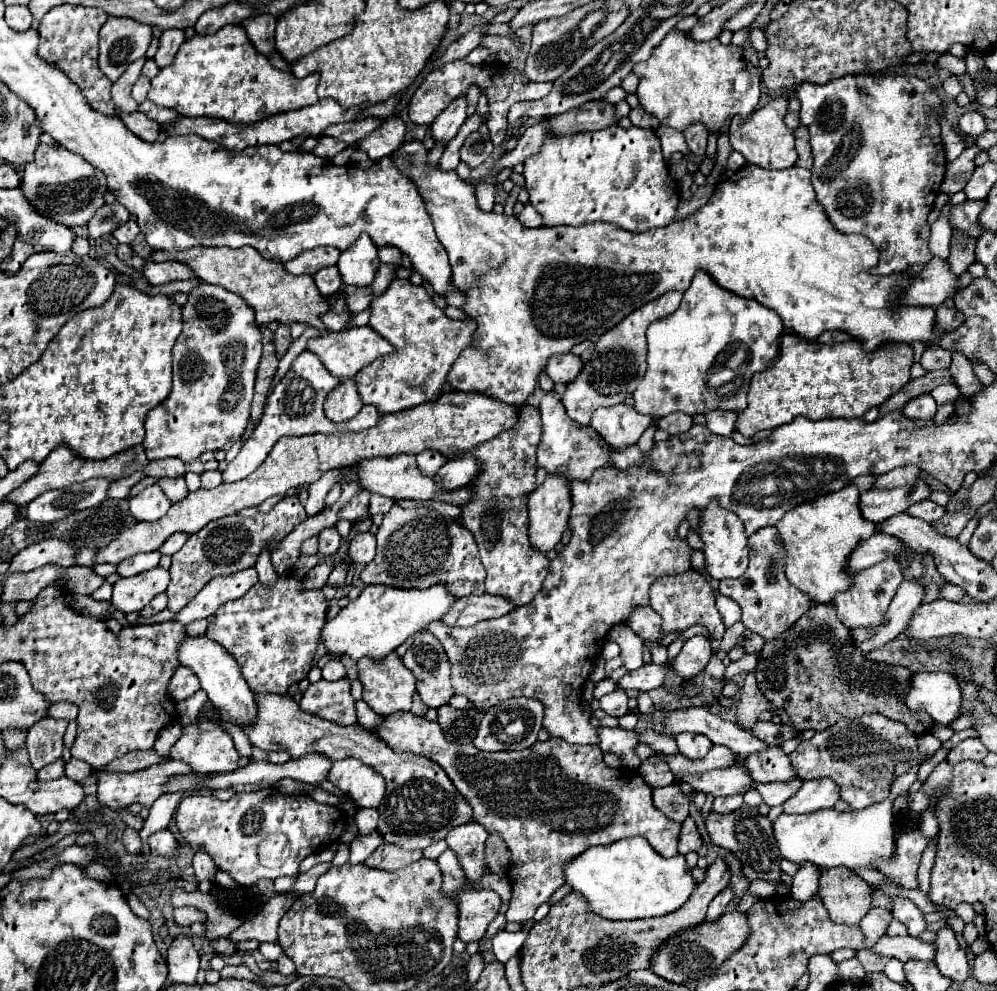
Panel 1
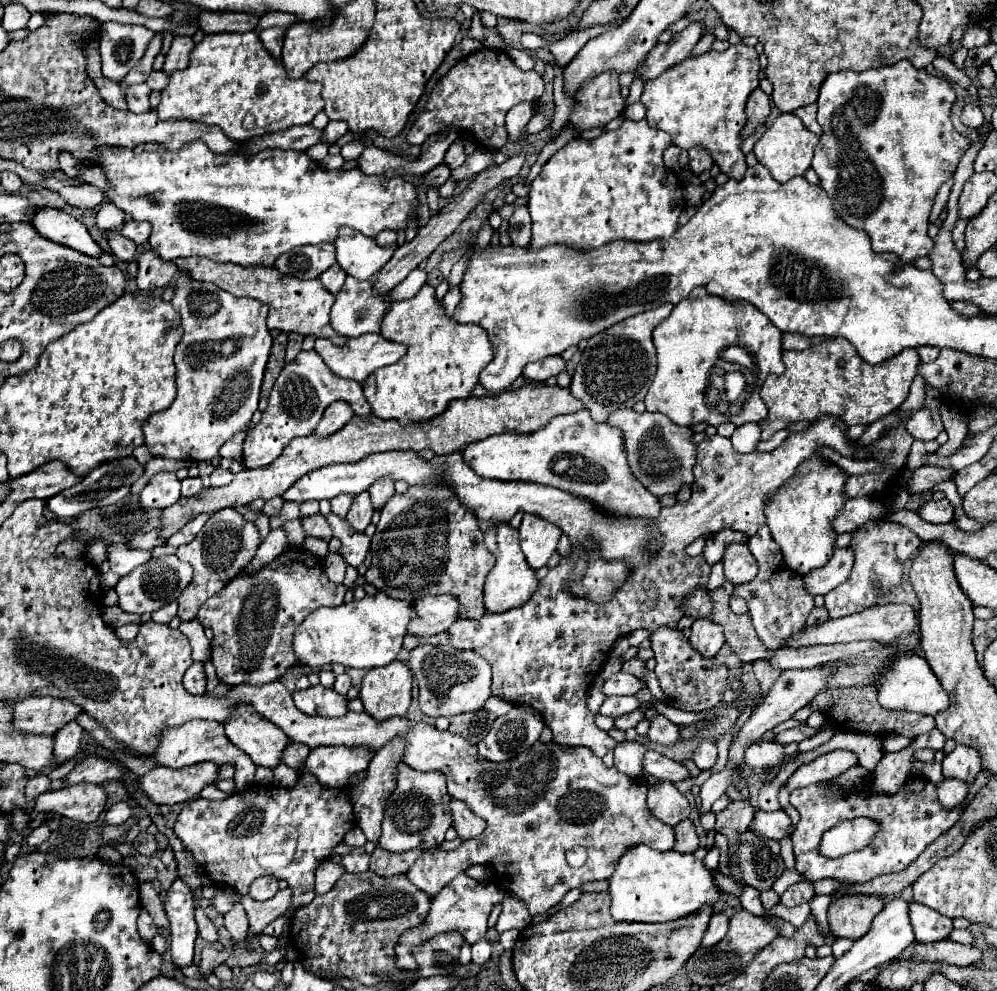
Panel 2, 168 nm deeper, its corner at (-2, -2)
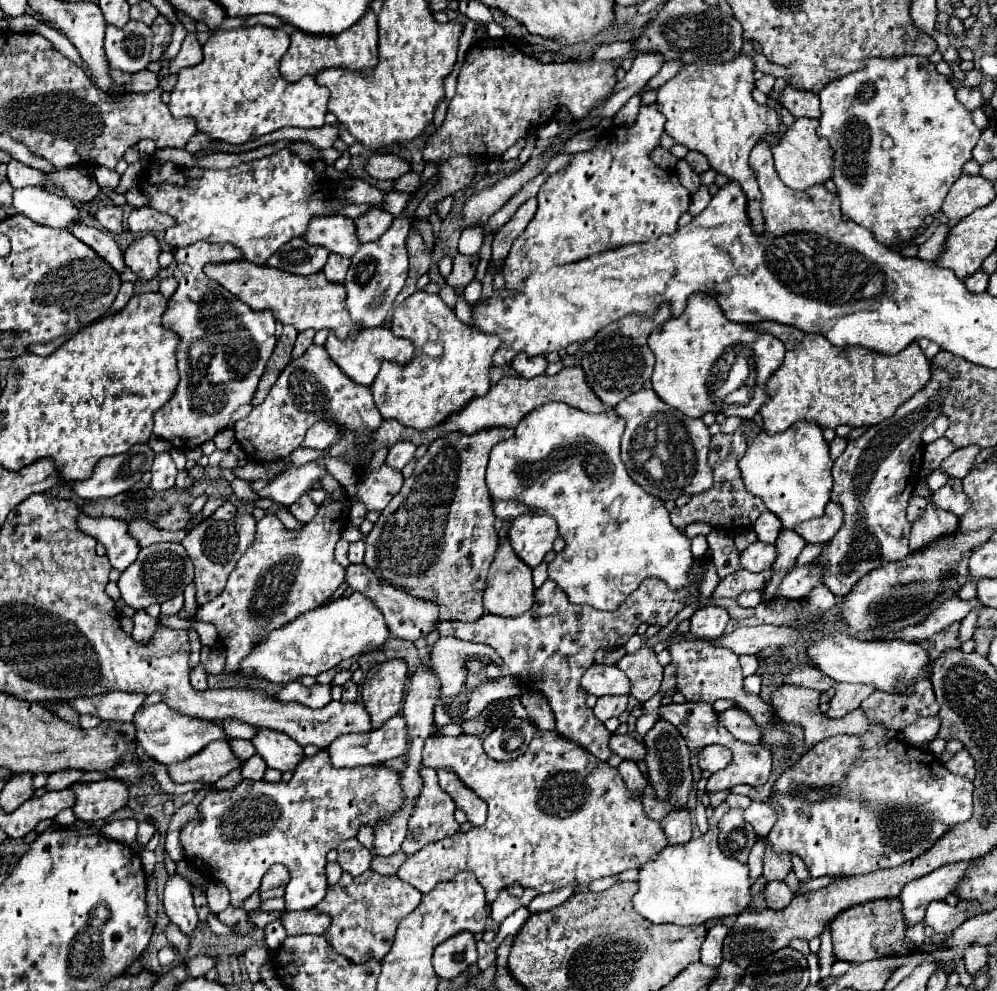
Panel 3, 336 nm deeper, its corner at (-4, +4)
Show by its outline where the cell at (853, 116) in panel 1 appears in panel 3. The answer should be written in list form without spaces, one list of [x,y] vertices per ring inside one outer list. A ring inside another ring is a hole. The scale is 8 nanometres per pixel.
[[[900,56],[900,58],[870,58],[866,60],[864,70],[856,70],[852,74],[846,74],[834,82],[830,82],[830,86],[826,86],[820,94],[820,108],[822,108],[822,116],[820,116],[820,126],[818,126],[818,136],[826,138],[832,148],[834,148],[834,184],[838,186],[838,196],[842,202],[842,212],[852,218],[856,224],[864,226],[866,230],[870,230],[874,234],[874,238],[884,244],[900,244],[900,242],[910,242],[916,234],[916,230],[922,226],[922,220],[928,214],[934,214],[940,210],[950,186],[962,176],[962,168],[968,160],[972,160],[972,148],[976,146],[978,138],[980,138],[980,128],[972,122],[972,112],[966,110],[958,100],[956,100],[956,90],[950,86],[948,78],[938,74],[936,66],[922,56]]]

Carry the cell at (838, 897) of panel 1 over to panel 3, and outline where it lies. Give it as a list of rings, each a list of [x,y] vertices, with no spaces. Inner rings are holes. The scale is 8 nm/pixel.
[[[898,898],[874,900],[874,902],[852,906],[850,910],[844,910],[844,914],[838,914],[838,918],[830,922],[834,956],[836,960],[860,964],[884,956],[912,954],[916,946],[906,940],[906,930],[908,928],[906,928],[906,920],[902,918],[902,904],[898,902]]]

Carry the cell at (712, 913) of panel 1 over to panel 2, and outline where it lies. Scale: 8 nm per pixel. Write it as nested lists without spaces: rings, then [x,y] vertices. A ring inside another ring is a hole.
[[[714,912],[702,944],[704,946],[714,946],[716,942],[720,942],[726,936],[726,932],[728,932],[728,916],[724,912]]]

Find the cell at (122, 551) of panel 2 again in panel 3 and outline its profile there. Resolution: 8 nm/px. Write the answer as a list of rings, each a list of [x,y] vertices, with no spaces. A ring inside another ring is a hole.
[[[80,512],[78,530],[84,530],[86,534],[94,536],[98,542],[102,542],[106,546],[110,564],[120,572],[126,570],[140,552],[138,542],[128,534],[128,525],[122,520],[108,518],[108,516],[90,518],[84,512]]]

